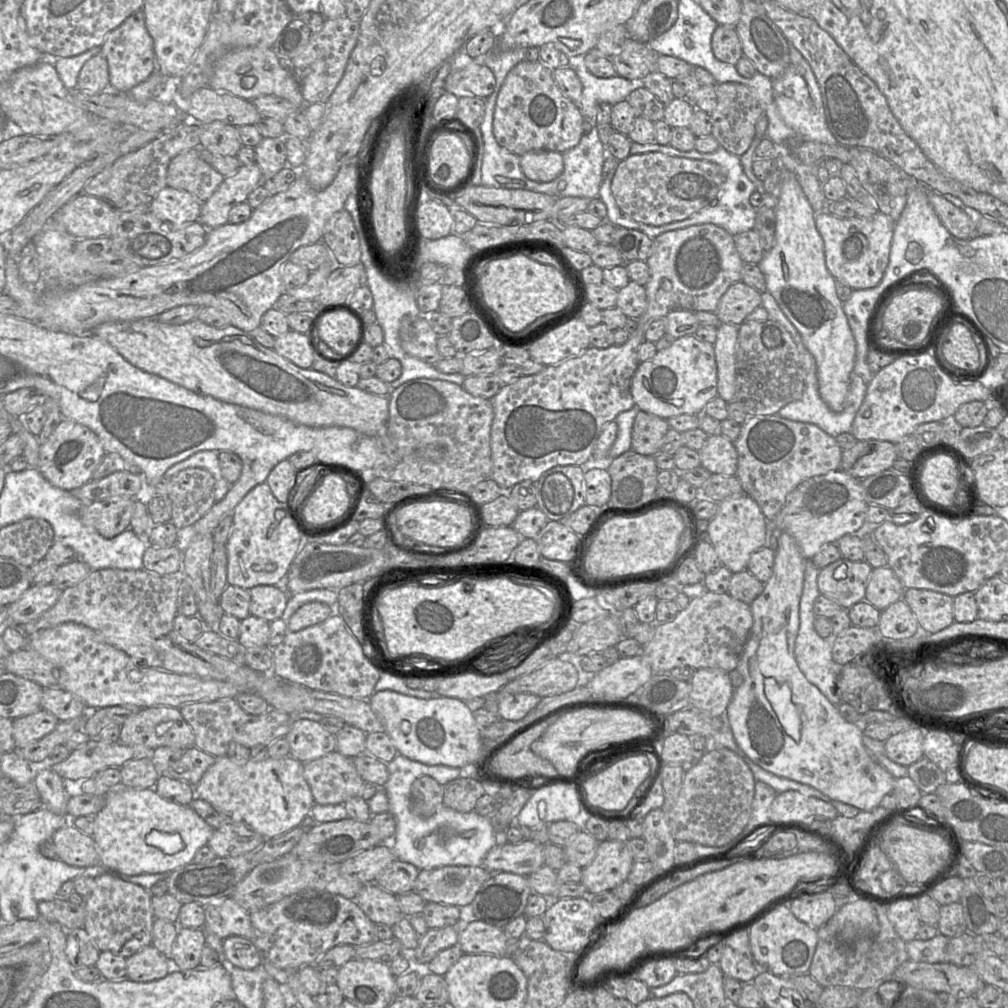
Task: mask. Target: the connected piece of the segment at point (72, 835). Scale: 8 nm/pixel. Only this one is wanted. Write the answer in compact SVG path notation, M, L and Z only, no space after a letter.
M72 824L57 830L51 842L55 846L58 859L68 865L89 867L99 863L93 838Z

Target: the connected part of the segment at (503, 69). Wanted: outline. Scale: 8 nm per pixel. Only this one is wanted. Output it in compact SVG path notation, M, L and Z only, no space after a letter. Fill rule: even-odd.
M515 48L515 49L506 51L506 52L492 52L492 51L490 51L489 53L487 53L485 55L481 55L481 56L473 59L473 61L476 64L478 64L480 66L489 67L495 76L495 89L490 96L493 96L495 91L500 91L509 71L514 66L516 66L517 64L519 64L520 62L525 60L526 51L527 51L526 48Z

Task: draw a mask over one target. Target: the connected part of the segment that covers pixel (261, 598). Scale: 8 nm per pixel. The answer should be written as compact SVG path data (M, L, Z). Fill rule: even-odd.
M259 585L250 590L250 615L271 622L281 618L289 594L281 586Z

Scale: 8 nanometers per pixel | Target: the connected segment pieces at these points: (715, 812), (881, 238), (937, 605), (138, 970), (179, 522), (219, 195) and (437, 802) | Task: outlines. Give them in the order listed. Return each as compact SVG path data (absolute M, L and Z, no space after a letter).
M718 748L718 749L712 750L711 752L704 751L704 755L701 758L701 760L694 767L692 767L690 770L688 770L685 773L682 785L680 787L679 794L672 808L667 808L665 802L661 807L666 815L666 819L670 826L672 835L677 841L688 841L694 844L702 844L705 846L720 847L728 844L729 842L734 840L744 830L746 824L750 819L751 812L752 812L752 801L754 798L755 783L756 783L756 780L747 763L732 750L729 750L727 748Z
M825 212L816 213L815 223L824 242L827 269L836 281L854 290L870 289L880 283L889 262L896 221L881 212L870 218L838 218Z
M907 588L902 599L915 615L921 631L936 633L954 622L953 597L949 595Z
M152 944L126 958L127 978L135 982L151 982L169 973L169 959Z
M187 468L169 480L171 521L177 529L193 525L215 504L215 481L203 468Z
M256 163L241 165L202 203L199 222L209 230L228 224L231 210L246 202L248 195L262 182L263 175Z
M421 776L413 782L410 792L410 810L421 818L432 816L443 804L443 786L430 776Z

